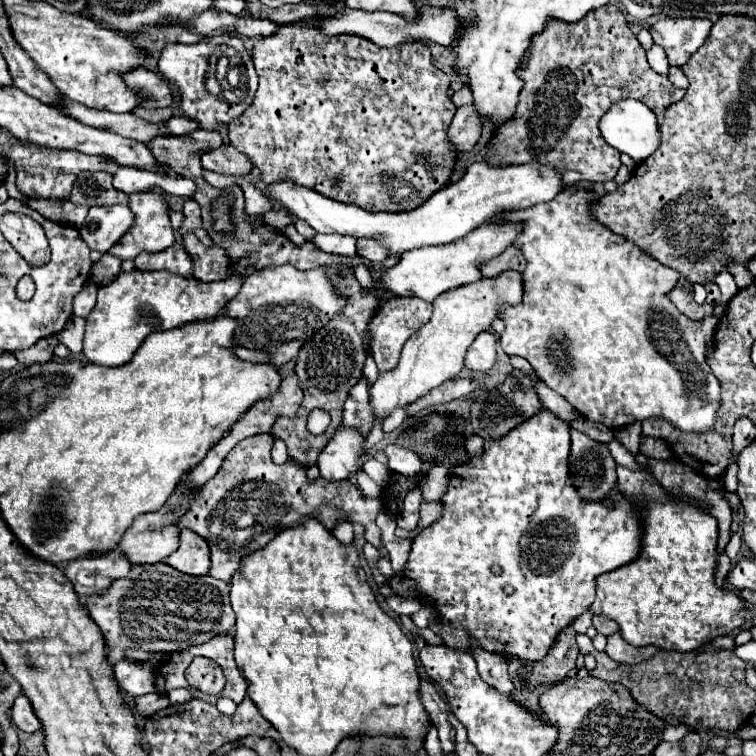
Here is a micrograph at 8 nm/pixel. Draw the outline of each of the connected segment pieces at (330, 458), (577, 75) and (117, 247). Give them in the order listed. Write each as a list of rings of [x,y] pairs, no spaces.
[[[338,426],[326,448],[318,456],[320,476],[334,482],[334,480],[348,480],[354,476],[364,460],[366,438],[358,428],[352,426]]]
[[[608,4],[608,6],[602,6],[600,8],[591,10],[586,14],[582,20],[578,22],[564,22],[564,20],[548,20],[548,24],[544,26],[544,32],[532,36],[532,44],[528,48],[528,52],[524,54],[524,60],[522,60],[522,66],[518,68],[518,76],[520,80],[524,82],[522,90],[520,90],[520,100],[518,100],[518,106],[516,106],[516,114],[512,118],[508,118],[506,122],[500,124],[500,128],[496,128],[492,140],[488,142],[488,164],[490,166],[510,166],[510,164],[528,164],[528,162],[540,162],[540,164],[548,164],[552,166],[564,180],[570,180],[570,184],[564,184],[564,188],[568,186],[574,186],[578,182],[606,182],[606,180],[614,180],[616,172],[620,170],[622,162],[620,162],[620,152],[616,152],[616,148],[612,148],[606,140],[602,140],[600,136],[600,130],[598,130],[598,122],[600,122],[600,116],[604,112],[608,112],[608,108],[620,100],[620,98],[640,98],[646,106],[650,106],[652,110],[658,110],[658,108],[668,108],[672,102],[678,102],[686,90],[680,90],[680,88],[674,88],[674,84],[670,84],[670,80],[666,76],[660,76],[656,74],[648,60],[646,60],[646,50],[642,48],[642,44],[638,42],[638,38],[632,34],[630,26],[628,26],[628,20],[626,20],[626,14],[614,6],[614,4]]]
[[[150,190],[144,194],[130,194],[130,210],[136,214],[134,226],[128,230],[128,234],[122,236],[118,244],[114,244],[114,248],[108,250],[108,254],[118,256],[120,260],[134,260],[140,252],[156,254],[174,244],[174,232],[168,218],[168,204],[158,192]]]

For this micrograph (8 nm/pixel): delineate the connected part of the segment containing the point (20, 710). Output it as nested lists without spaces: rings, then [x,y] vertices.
[[[18,696],[16,698],[10,716],[12,716],[12,722],[20,730],[24,730],[24,732],[30,732],[32,734],[32,732],[36,732],[36,730],[42,728],[40,720],[34,716],[34,708],[32,708],[32,704],[30,704],[30,700],[26,696]]]

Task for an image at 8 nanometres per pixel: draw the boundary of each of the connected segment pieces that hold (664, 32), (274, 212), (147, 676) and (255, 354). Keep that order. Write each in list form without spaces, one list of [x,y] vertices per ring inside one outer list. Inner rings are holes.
[[[660,18],[650,34],[666,50],[670,66],[684,66],[706,42],[712,22],[708,18]]]
[[[272,208],[262,218],[264,218],[264,224],[272,224],[272,228],[280,228],[280,230],[292,224],[292,216],[284,208]]]
[[[122,660],[114,668],[114,680],[118,682],[120,690],[126,696],[140,696],[156,692],[154,688],[154,674],[142,668],[136,668],[130,660]]]
[[[234,346],[234,354],[252,363],[267,363],[271,360],[269,355],[262,350],[250,350],[244,347]]]

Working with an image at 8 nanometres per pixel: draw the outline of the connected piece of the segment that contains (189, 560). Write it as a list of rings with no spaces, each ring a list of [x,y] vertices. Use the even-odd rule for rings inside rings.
[[[182,530],[180,546],[176,552],[172,552],[172,556],[166,558],[166,564],[184,574],[204,576],[210,570],[210,548],[196,532]]]

